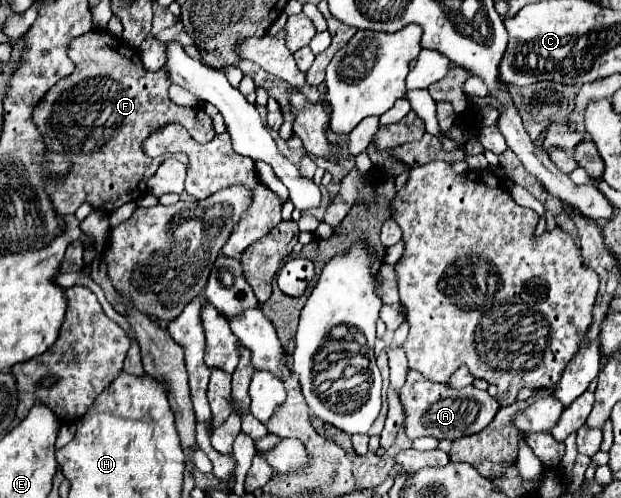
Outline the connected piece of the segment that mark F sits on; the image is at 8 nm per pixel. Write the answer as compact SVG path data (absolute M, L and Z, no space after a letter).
M91 30L91 32L81 34L81 36L77 36L75 40L71 40L71 44L67 46L67 54L69 54L69 58L71 58L73 64L75 64L75 72L73 72L71 76L59 80L59 82L57 82L57 84L55 84L55 86L45 94L45 96L43 96L43 100L41 100L41 102L35 106L35 110L33 110L33 122L35 122L35 126L39 128L41 136L45 138L47 148L53 150L53 152L61 152L61 154L69 156L69 160L73 162L73 168L71 168L71 174L67 176L67 180L63 180L63 182L51 182L51 184L47 186L49 196L51 196L51 202L53 202L53 206L55 206L55 210L57 210L59 216L75 214L75 210L77 210L83 202L89 202L89 204L93 206L93 210L113 212L113 210L117 210L119 206L123 206L125 202L133 202L137 196L145 194L145 190L147 190L147 180L157 172L157 168L159 168L159 164L161 164L163 160L147 158L147 156L143 154L143 150L141 150L141 144L143 144L143 140L145 140L151 132L155 132L155 130L161 128L163 124L179 122L181 126L185 126L185 128L189 130L189 134L193 136L193 140L195 140L195 142L201 142L201 144L213 140L215 130L213 130L213 126L211 126L211 118L205 114L205 110L203 110L203 108L185 108L185 106L177 106L177 104L173 104L173 102L169 100L169 92L167 92L167 90L169 90L169 82L171 82L169 76L167 76L167 68L161 68L161 70L157 70L157 72L147 72L147 70L143 68L143 64L141 64L139 52L137 52L135 48L131 48L129 44L125 44L125 40L111 36L107 30Z

